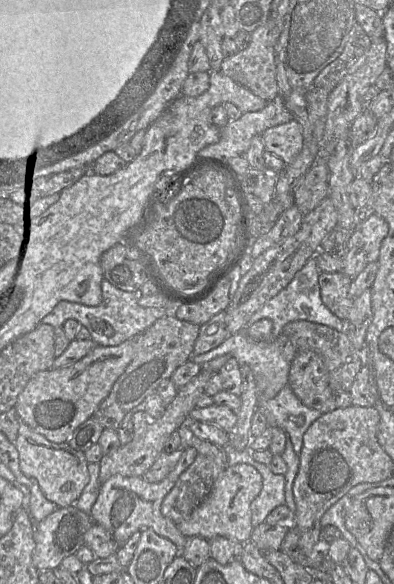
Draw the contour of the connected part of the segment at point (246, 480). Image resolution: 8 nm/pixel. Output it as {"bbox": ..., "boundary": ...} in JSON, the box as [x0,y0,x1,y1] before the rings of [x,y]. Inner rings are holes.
{"bbox":[177,464,262,543],"boundary":[[[250,464],[228,465],[215,481],[208,497],[185,521],[177,524],[179,531],[187,538],[201,537],[212,540],[225,537],[240,543],[250,541],[253,526],[251,523],[251,503],[262,489],[262,476]]]}

